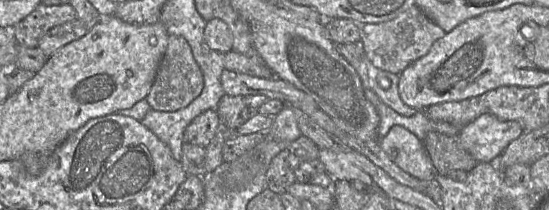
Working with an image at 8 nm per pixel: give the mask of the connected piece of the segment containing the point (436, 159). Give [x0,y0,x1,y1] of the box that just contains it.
[423,131,478,175]

